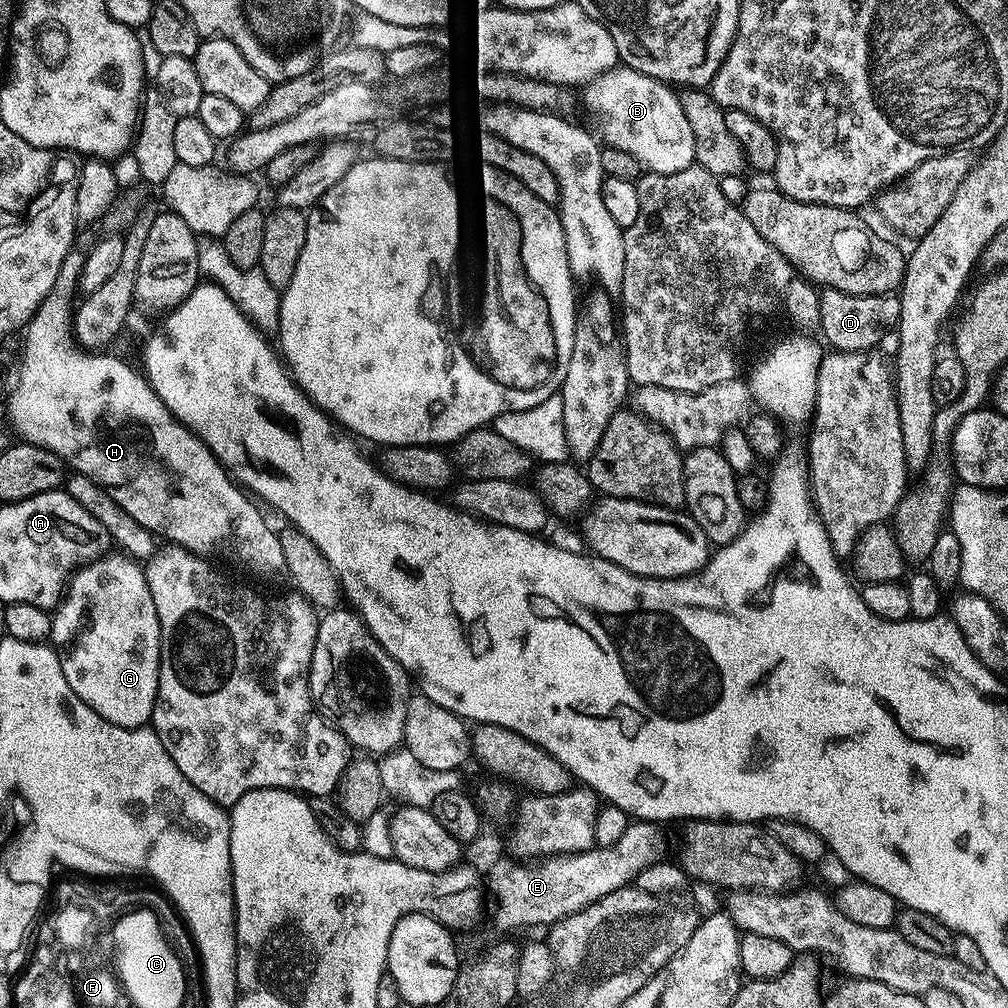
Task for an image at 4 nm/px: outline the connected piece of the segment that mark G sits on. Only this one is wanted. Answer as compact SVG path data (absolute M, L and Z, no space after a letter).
M105 554L77 568L72 573L66 585L66 591L52 616L50 640L56 651L60 653L62 674L66 674L66 682L70 682L70 690L74 690L74 694L78 694L78 698L82 698L82 702L86 702L86 706L90 706L102 718L106 718L106 722L114 722L114 726L143 728L152 719L156 691L158 690L158 674L160 673L160 623L158 622L158 610L154 610L154 598L150 598L150 586L148 585L145 569L129 555L112 555Z

